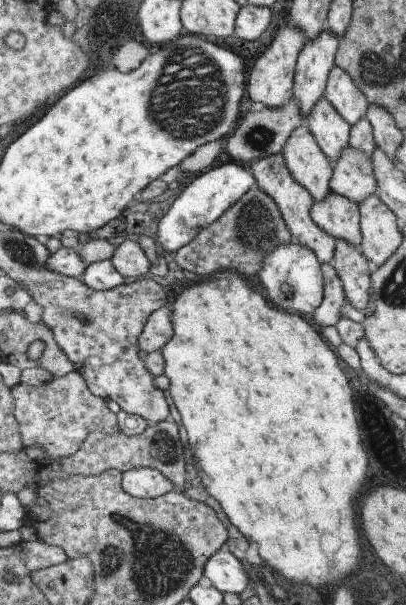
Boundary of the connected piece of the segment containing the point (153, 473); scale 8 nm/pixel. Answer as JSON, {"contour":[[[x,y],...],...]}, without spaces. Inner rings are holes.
{"contour":[[[136,467],[121,472],[121,489],[139,499],[153,499],[174,490],[174,486],[157,470]]]}

